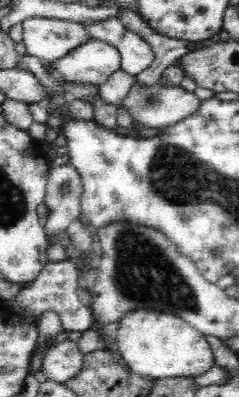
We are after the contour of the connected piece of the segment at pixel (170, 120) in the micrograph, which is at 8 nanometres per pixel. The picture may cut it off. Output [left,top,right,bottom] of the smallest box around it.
[123,82,203,129]

